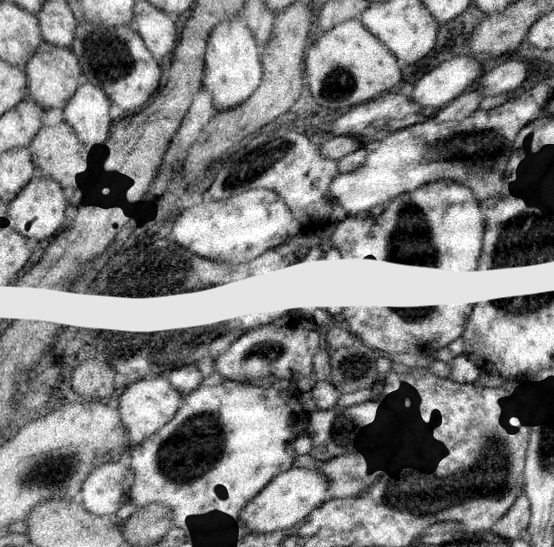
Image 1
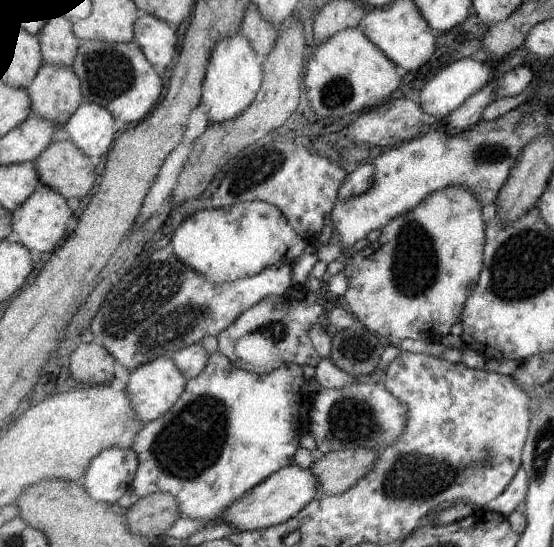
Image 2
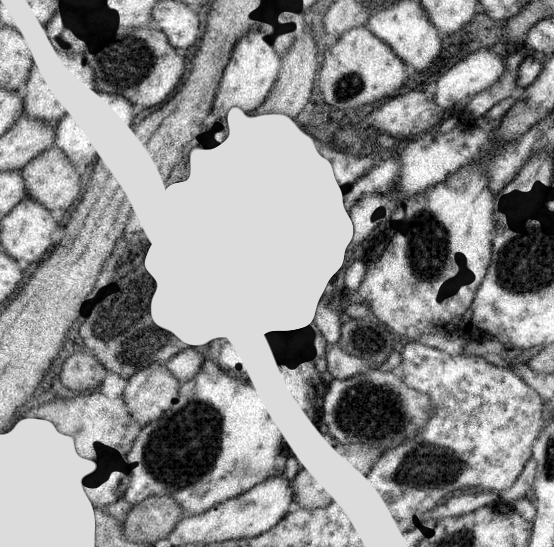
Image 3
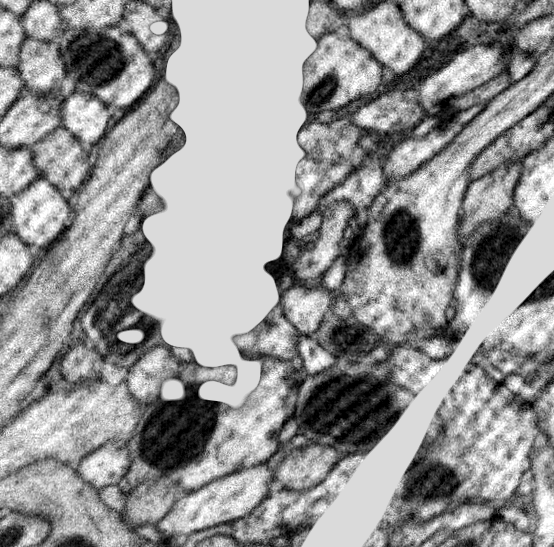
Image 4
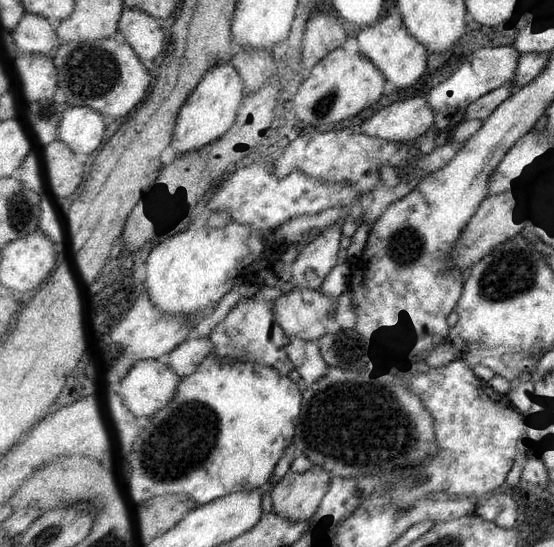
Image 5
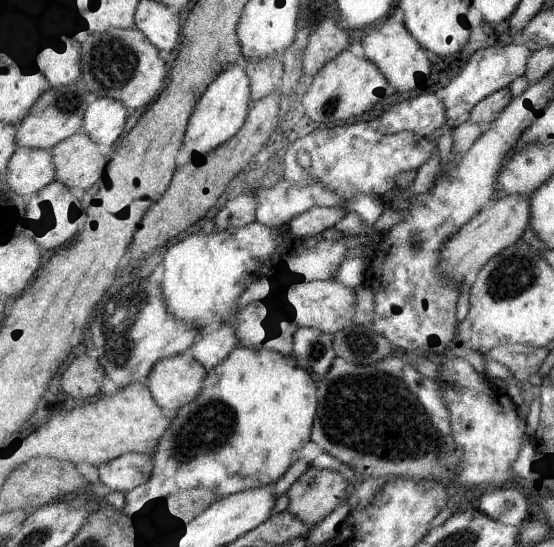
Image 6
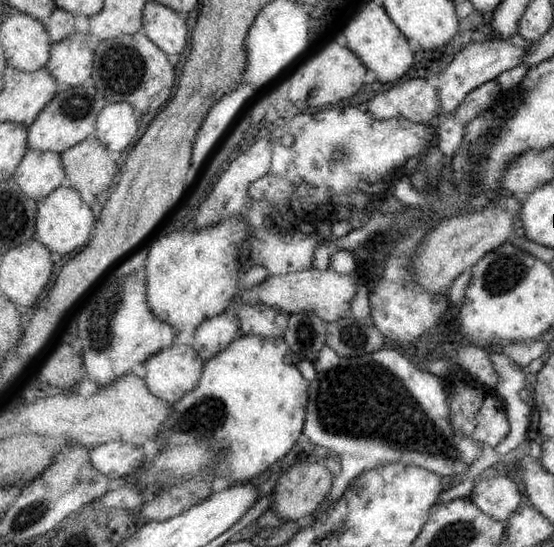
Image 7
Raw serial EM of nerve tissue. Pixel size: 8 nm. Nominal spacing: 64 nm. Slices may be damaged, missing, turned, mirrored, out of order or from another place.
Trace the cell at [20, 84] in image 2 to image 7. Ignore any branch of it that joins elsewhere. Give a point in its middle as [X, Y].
[26, 40]

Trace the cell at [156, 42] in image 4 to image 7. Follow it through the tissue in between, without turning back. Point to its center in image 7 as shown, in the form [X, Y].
[165, 25]

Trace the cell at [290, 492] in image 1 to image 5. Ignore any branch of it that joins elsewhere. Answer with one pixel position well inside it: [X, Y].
[210, 526]

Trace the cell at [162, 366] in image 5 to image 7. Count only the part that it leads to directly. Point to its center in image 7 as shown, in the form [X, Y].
[173, 375]

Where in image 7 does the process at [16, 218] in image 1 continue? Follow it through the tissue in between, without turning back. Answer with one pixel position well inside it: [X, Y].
[65, 220]

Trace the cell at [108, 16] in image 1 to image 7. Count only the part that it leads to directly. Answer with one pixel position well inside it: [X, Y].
[123, 9]

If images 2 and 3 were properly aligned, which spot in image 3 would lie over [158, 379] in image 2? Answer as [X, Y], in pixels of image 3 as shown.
[148, 386]

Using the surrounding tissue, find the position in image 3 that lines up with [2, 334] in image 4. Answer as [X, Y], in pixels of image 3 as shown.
[0, 342]

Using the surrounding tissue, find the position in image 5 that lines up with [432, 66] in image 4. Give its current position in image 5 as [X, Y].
[436, 74]

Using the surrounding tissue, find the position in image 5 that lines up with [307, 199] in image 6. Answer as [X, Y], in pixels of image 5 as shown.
[292, 204]

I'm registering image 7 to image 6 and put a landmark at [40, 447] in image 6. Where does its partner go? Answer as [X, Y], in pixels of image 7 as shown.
[20, 428]

